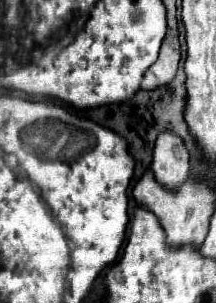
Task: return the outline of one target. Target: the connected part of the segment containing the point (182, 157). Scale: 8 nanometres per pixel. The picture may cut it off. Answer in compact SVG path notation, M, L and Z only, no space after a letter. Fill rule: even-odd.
M168 130L162 132L156 140L154 160L150 168L162 188L166 188L168 192L176 192L188 178L190 170L190 156L182 140Z

